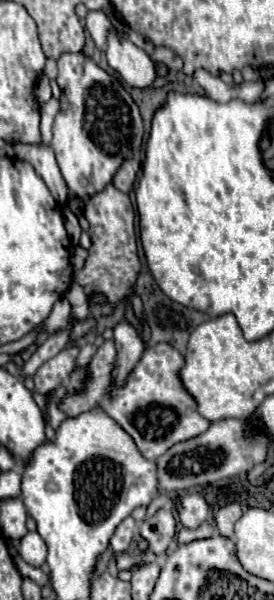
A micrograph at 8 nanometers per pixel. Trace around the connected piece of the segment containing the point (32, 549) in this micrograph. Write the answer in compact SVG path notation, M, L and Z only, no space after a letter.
M28 531L22 539L20 539L20 549L18 549L20 557L32 565L32 567L42 567L46 563L46 543L42 541L42 537L38 535L38 531Z

